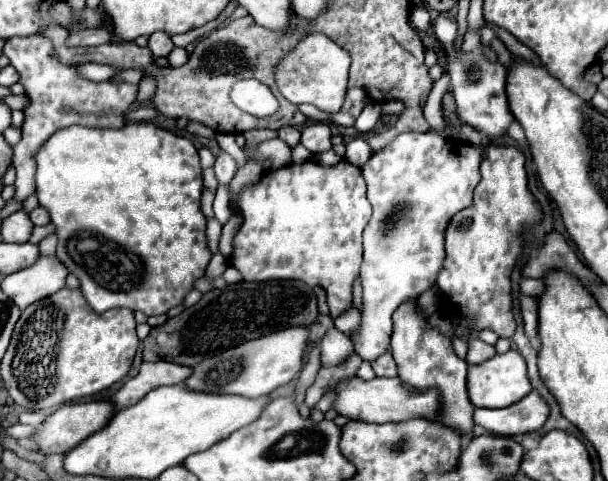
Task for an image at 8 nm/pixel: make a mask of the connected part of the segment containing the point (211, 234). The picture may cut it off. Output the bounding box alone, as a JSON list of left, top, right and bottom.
[206,219,222,253]

